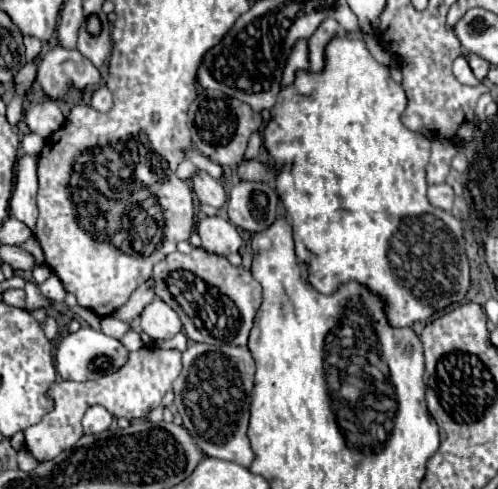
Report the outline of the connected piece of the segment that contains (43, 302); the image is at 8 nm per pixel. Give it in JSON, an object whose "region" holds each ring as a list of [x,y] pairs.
{"region":[[[27,282],[25,294],[27,294],[27,298],[25,298],[25,310],[29,310],[29,312],[31,310],[41,310],[41,308],[45,308],[49,304],[49,300],[39,292],[37,284],[33,284],[33,282]]]}

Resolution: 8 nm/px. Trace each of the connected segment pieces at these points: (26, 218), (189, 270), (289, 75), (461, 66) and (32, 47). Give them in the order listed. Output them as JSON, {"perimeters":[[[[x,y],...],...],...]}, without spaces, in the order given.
{"perimeters":[[[[19,156],[17,158],[17,176],[15,190],[9,202],[9,212],[31,230],[35,230],[37,222],[37,156]]],[[[193,248],[191,254],[173,252],[153,266],[153,290],[181,318],[189,340],[215,346],[247,346],[253,316],[261,306],[261,286],[245,268],[235,268],[227,258]]],[[[305,40],[305,42],[297,42],[297,46],[293,48],[293,54],[289,56],[289,62],[287,62],[287,66],[285,66],[283,86],[287,86],[289,82],[293,82],[297,70],[307,70],[307,68],[309,68],[307,42],[308,40]]],[[[459,56],[459,58],[455,60],[455,64],[453,64],[453,74],[455,74],[455,78],[457,78],[461,84],[467,84],[467,86],[477,86],[477,84],[479,84],[479,80],[477,80],[475,74],[471,72],[465,56]]],[[[25,36],[25,48],[27,48],[27,58],[29,60],[35,60],[35,58],[39,58],[39,54],[41,54],[41,40],[37,40],[37,38],[33,38],[33,36]]]]}

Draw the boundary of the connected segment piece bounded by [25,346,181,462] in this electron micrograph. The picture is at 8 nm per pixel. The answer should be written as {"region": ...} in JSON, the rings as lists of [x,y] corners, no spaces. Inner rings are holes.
{"region":[[[145,346],[137,352],[129,354],[129,362],[99,380],[93,382],[71,382],[71,380],[57,380],[49,394],[55,400],[55,408],[41,418],[39,424],[25,430],[25,444],[33,452],[39,462],[53,460],[63,450],[69,450],[81,438],[81,418],[85,410],[93,404],[105,406],[115,418],[125,416],[127,420],[145,418],[153,408],[161,404],[165,392],[171,390],[173,380],[181,372],[181,352],[179,350],[161,350],[157,346]]]}

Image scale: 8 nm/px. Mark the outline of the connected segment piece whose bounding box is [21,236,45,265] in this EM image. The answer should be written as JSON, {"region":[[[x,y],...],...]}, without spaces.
{"region":[[[31,236],[27,241],[21,244],[21,247],[27,250],[36,260],[37,264],[41,265],[45,262],[43,252],[35,237]]]}

